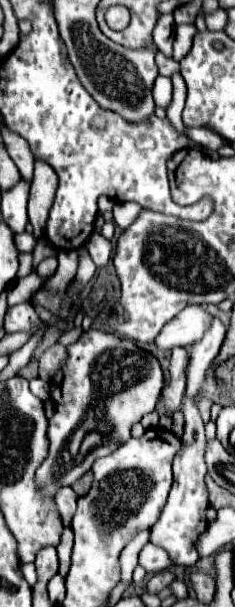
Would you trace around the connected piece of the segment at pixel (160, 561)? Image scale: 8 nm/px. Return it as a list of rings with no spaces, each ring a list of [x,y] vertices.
[[[145,544],[145,548],[139,554],[139,564],[149,572],[149,574],[157,574],[161,570],[169,570],[173,566],[173,560],[169,558],[169,554],[155,546],[155,544]]]

